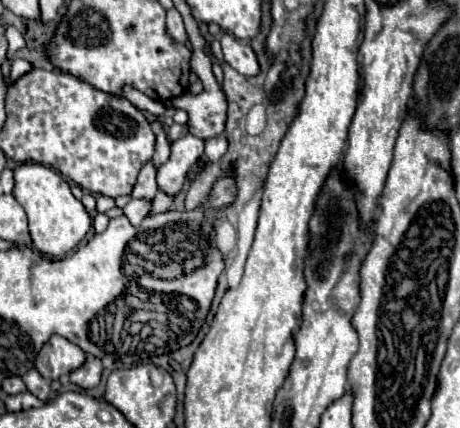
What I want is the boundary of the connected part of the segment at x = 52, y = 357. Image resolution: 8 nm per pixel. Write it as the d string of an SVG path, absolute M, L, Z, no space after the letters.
M52 335L36 355L34 365L40 375L58 379L60 375L66 375L78 369L84 361L86 361L86 355L78 345L70 343L60 335Z

